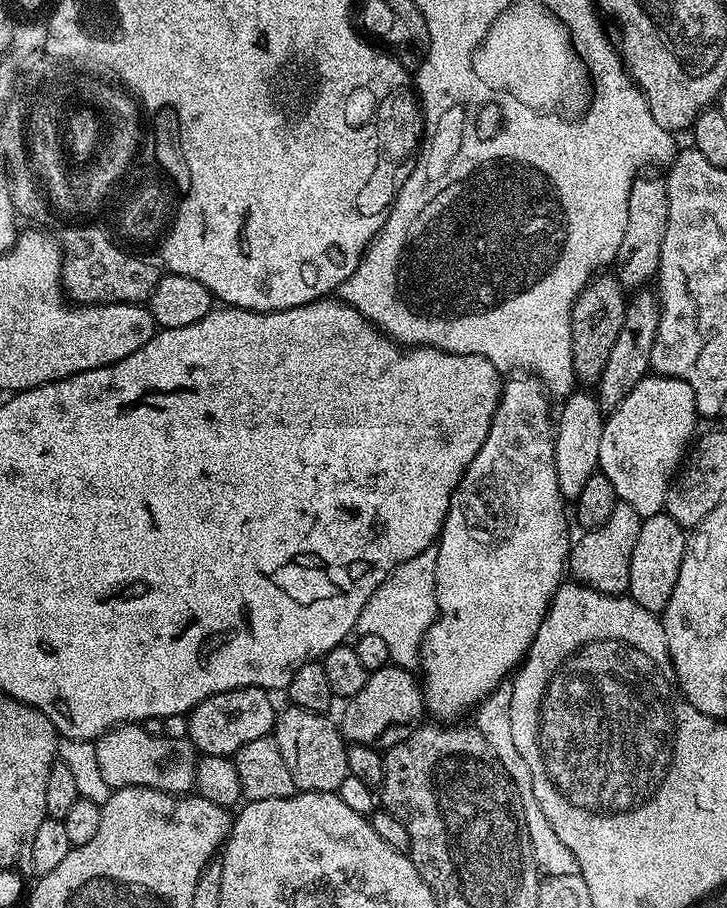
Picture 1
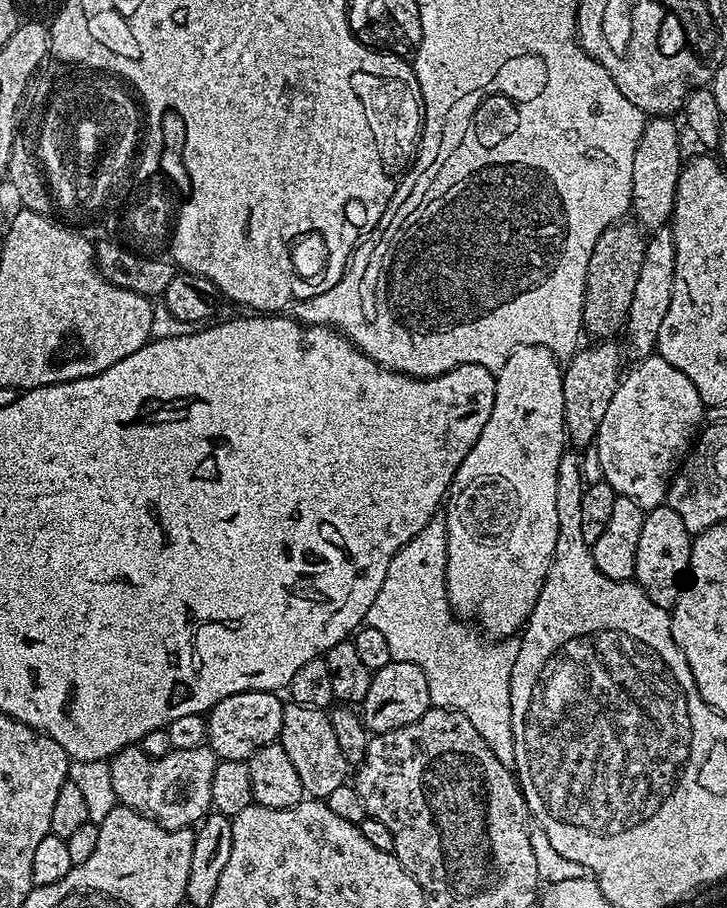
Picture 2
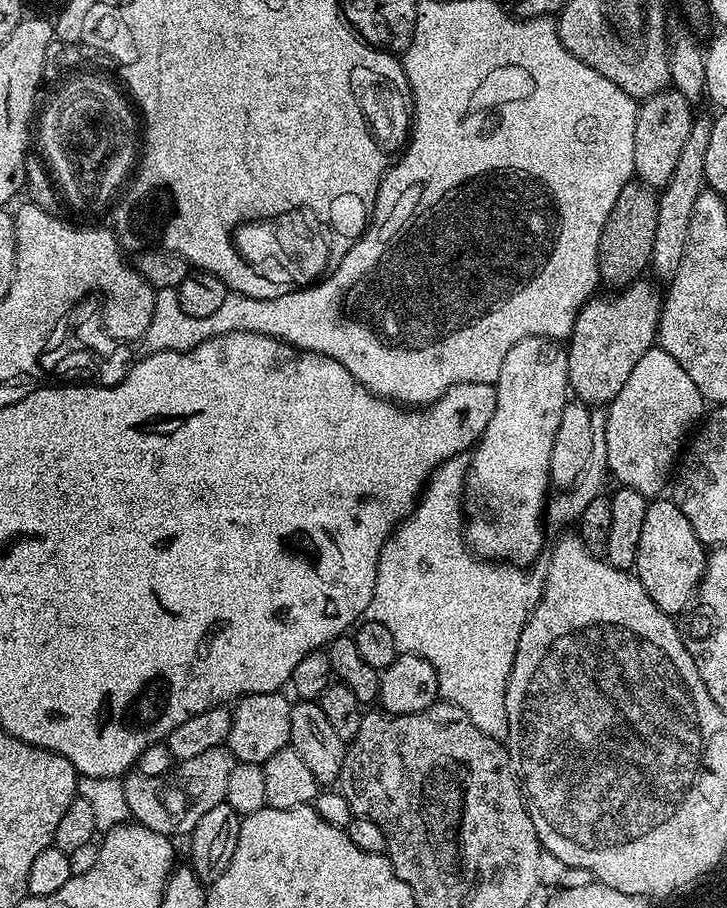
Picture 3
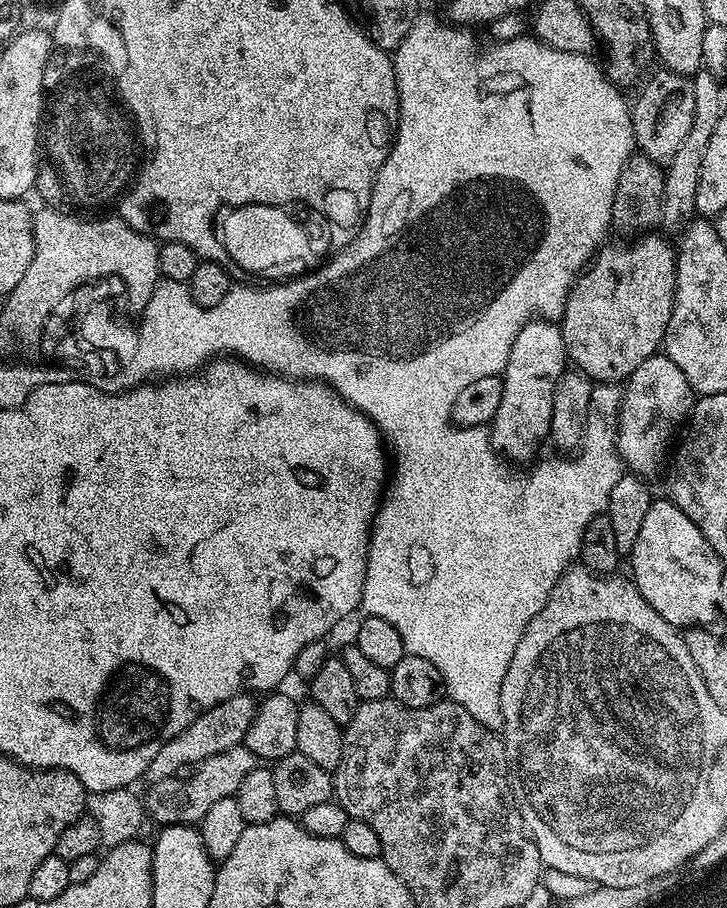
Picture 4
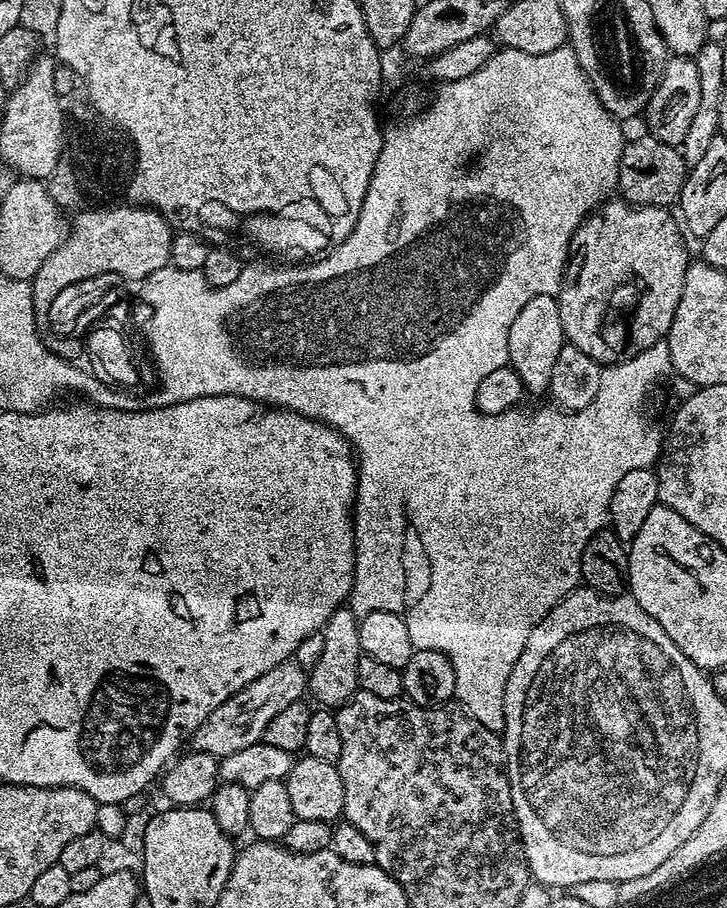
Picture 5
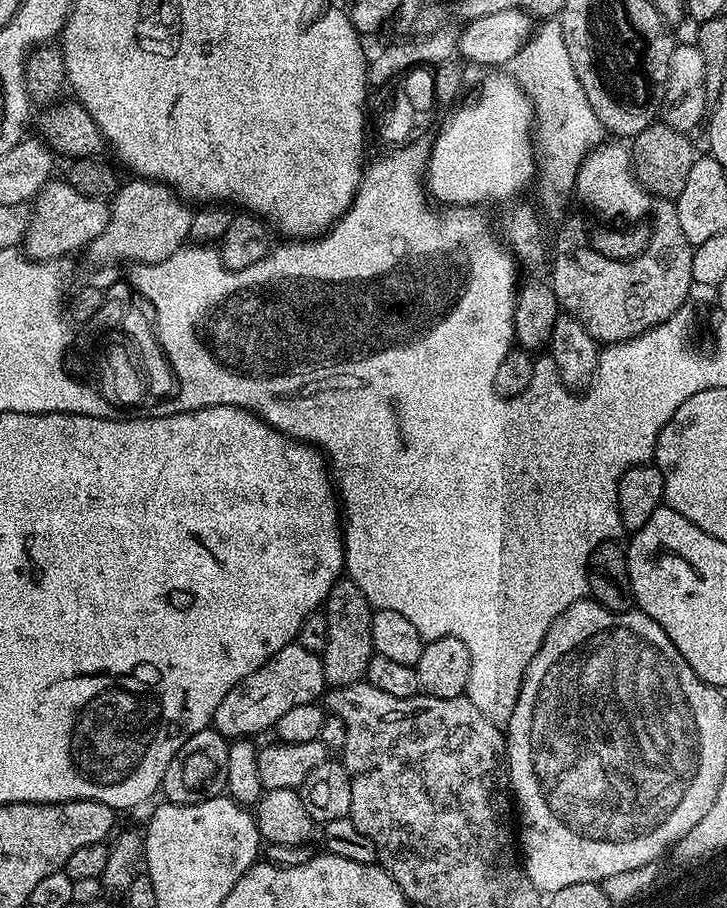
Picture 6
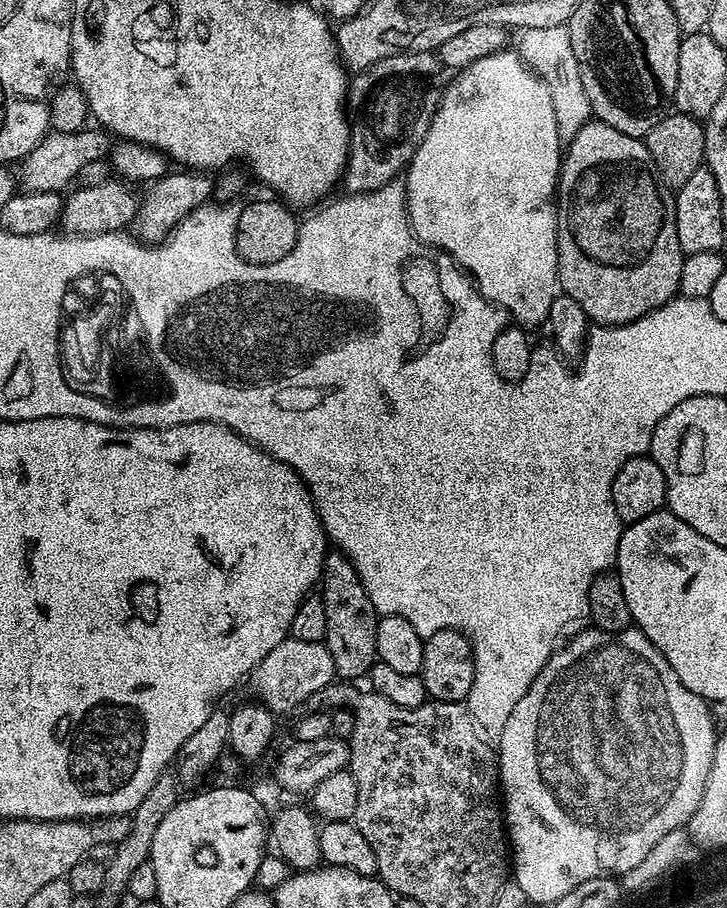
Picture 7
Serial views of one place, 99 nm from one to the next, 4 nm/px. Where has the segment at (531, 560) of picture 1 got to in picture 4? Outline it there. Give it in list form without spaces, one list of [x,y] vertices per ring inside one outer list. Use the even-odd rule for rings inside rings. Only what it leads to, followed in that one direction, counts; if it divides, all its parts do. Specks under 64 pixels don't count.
[[[537,318],[529,320],[518,330],[518,338],[514,338],[514,346],[502,373],[502,402],[498,402],[498,414],[490,425],[492,443],[496,445],[497,452],[509,461],[535,461],[540,443],[549,439],[554,414],[554,394],[560,375],[566,370],[567,360],[568,351],[559,323]]]

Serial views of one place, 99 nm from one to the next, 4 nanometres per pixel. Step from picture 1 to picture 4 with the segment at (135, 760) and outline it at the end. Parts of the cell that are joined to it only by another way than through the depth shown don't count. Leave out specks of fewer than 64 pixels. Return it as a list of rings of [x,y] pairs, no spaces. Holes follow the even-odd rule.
[[[243,743],[234,745],[232,749],[223,750],[222,753],[208,757],[200,764],[195,765],[194,773],[189,780],[183,780],[183,775],[177,774],[160,781],[157,784],[148,784],[148,796],[143,797],[143,805],[147,815],[157,820],[157,825],[191,824],[199,825],[200,819],[222,798],[236,795],[238,786],[242,786],[246,774],[258,767],[256,755]]]

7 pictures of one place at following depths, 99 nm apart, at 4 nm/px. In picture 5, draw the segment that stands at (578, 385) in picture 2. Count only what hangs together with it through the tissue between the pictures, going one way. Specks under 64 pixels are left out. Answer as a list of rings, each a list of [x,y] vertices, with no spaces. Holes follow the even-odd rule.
[[[609,198],[580,223],[578,230],[572,236],[568,247],[568,263],[564,266],[564,280],[560,283],[560,290],[556,296],[558,314],[562,314],[562,330],[565,341],[578,346],[578,350],[582,350],[582,354],[590,354],[590,358],[594,358],[602,366],[617,364],[619,360],[628,360],[642,350],[661,343],[667,337],[670,326],[674,322],[674,310],[678,310],[678,298],[682,298],[682,286],[686,282],[690,255],[688,256],[688,248],[684,245],[685,233],[682,231],[681,221],[675,215],[672,217],[670,213],[668,208],[637,206],[629,204],[623,198]]]

